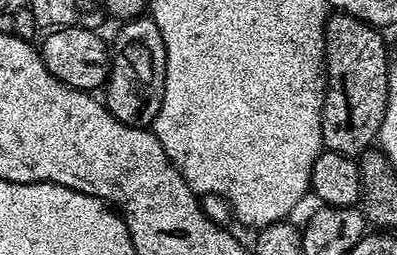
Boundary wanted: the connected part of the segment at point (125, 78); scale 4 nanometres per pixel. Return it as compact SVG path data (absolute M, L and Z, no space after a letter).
M137 17L127 20L124 27L116 35L116 44L110 47L111 59L108 69L108 81L102 88L102 102L110 114L118 121L131 127L151 128L158 117L158 109L162 105L164 86L166 85L166 45L162 41L162 33L158 25L150 17Z

